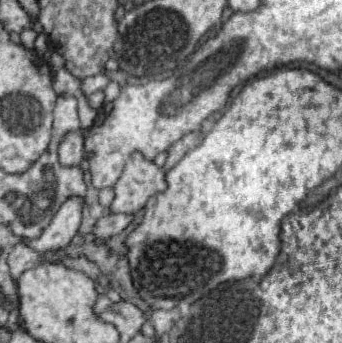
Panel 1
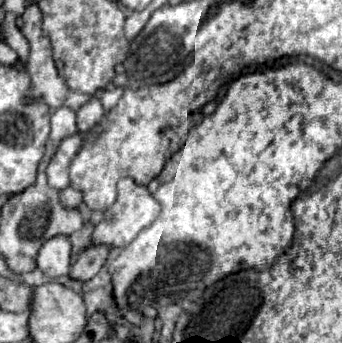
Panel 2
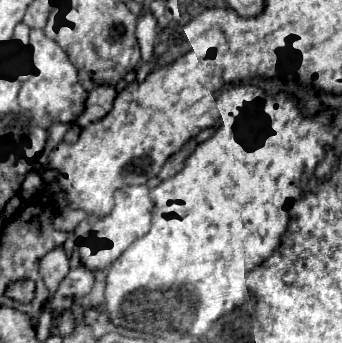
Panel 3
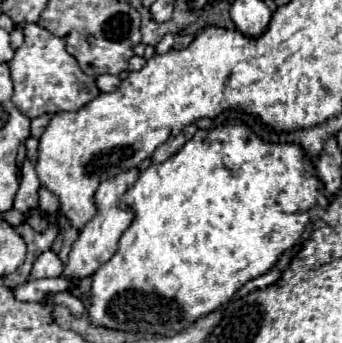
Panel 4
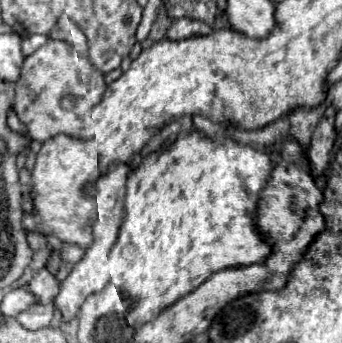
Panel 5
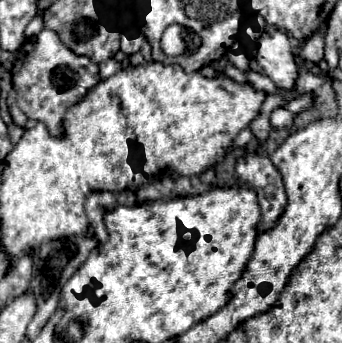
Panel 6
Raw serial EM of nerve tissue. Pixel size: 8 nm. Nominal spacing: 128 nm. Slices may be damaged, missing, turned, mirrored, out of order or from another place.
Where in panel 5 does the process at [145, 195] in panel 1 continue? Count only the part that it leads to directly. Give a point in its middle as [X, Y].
[89, 277]

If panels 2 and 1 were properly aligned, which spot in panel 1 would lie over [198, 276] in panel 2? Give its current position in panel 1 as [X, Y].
[196, 291]

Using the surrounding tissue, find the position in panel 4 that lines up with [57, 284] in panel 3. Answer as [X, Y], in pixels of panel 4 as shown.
[54, 272]

